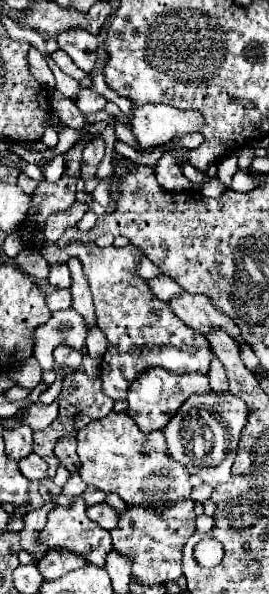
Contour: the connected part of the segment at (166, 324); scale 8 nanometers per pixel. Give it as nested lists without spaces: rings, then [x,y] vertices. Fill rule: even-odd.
[[[87,242],[57,248],[55,244],[47,244],[43,246],[41,254],[49,264],[67,263],[69,256],[77,256],[83,264],[83,272],[93,292],[97,324],[109,340],[109,348],[101,360],[103,392],[109,398],[125,400],[129,384],[135,380],[139,372],[143,372],[149,366],[161,366],[177,374],[185,372],[207,374],[211,360],[207,338],[191,330],[187,324],[183,324],[171,310],[169,302],[159,300],[151,292],[147,280],[135,274],[137,262],[143,260],[137,246],[99,248],[97,244]]]

